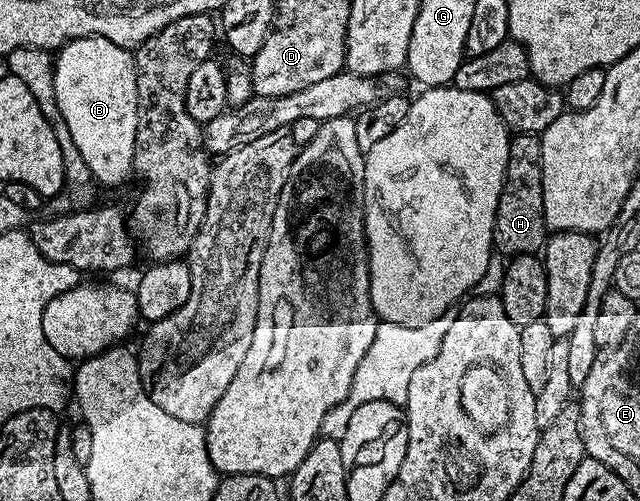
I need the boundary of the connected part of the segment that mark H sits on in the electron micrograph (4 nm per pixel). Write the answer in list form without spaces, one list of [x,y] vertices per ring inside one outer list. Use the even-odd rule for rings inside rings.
[[[518,134],[510,141],[506,177],[496,206],[494,247],[503,257],[513,258],[537,253],[547,239],[542,193],[542,141],[534,134]]]

